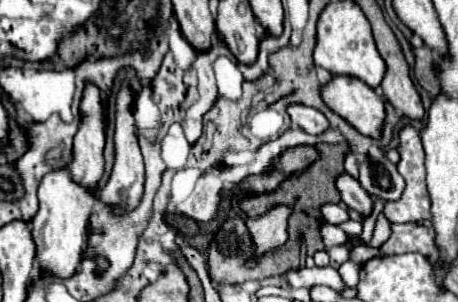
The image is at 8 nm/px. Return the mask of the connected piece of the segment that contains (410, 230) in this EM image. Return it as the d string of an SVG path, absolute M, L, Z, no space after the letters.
M390 223L390 239L380 247L380 255L398 255L416 251L422 253L430 263L434 263L434 255L438 255L438 247L434 247L434 231L416 223Z

